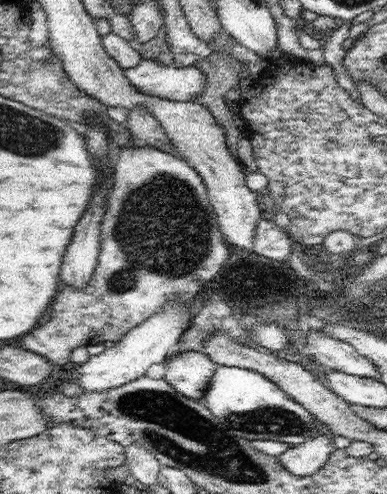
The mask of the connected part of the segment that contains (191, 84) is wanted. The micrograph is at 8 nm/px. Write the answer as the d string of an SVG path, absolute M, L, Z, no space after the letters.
M142 59L136 67L128 68L124 73L132 86L139 89L139 92L175 102L196 100L200 94L203 94L206 87L206 76L195 65L177 68L174 64L164 65L155 59Z

